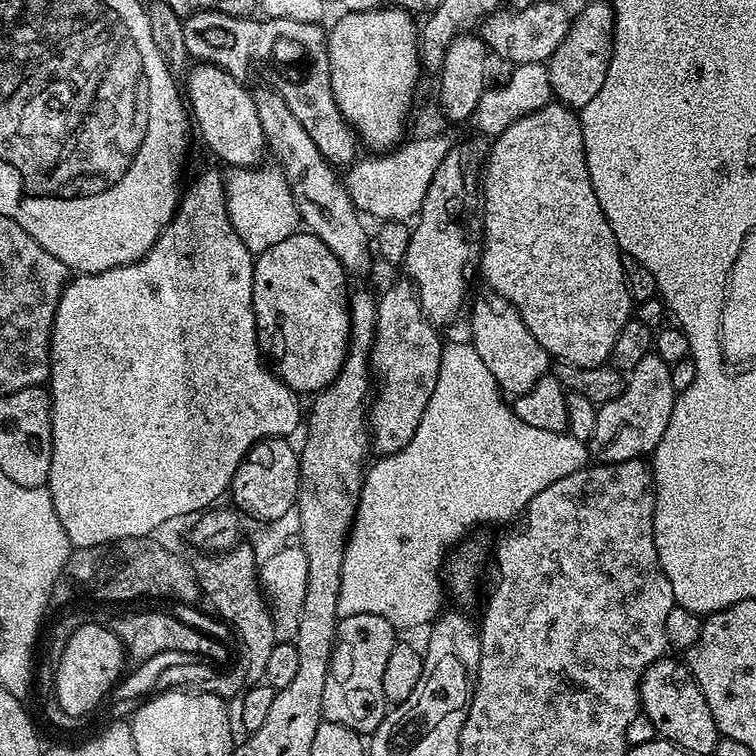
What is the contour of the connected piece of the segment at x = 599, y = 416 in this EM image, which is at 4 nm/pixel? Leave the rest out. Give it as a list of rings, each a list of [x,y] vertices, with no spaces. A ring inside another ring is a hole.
[[[649,354],[634,366],[632,372],[627,373],[624,393],[614,402],[606,402],[596,408],[596,425],[590,441],[590,452],[597,461],[606,464],[617,464],[627,460],[638,460],[651,457],[656,451],[658,442],[662,442],[662,434],[666,434],[666,426],[670,426],[670,414],[676,405],[677,392],[670,382],[671,363],[663,360],[657,354]]]

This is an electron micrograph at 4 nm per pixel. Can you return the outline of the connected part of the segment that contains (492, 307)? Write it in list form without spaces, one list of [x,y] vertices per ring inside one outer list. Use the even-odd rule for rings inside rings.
[[[487,294],[472,304],[472,337],[470,343],[478,350],[478,358],[486,362],[486,370],[494,374],[500,391],[515,398],[526,394],[543,376],[549,375],[550,357],[548,352],[530,334],[526,322],[522,322],[520,311],[504,296]]]

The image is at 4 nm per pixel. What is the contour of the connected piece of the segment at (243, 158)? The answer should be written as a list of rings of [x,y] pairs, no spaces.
[[[203,62],[193,63],[187,72],[186,104],[190,109],[195,131],[196,128],[200,131],[205,146],[224,166],[251,168],[259,165],[263,161],[260,159],[264,154],[266,156],[266,145],[262,122],[258,122],[258,106],[254,106],[252,92],[244,89],[245,81],[234,78],[218,66]]]

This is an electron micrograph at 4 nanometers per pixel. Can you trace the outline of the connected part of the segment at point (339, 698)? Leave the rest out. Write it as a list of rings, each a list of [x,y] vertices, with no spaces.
[[[354,614],[345,616],[336,625],[336,645],[332,648],[330,666],[326,670],[326,686],[322,686],[322,716],[324,720],[338,722],[361,734],[371,734],[384,721],[386,701],[382,694],[382,670],[386,670],[386,661],[390,650],[398,643],[397,629],[386,618],[378,614]]]

